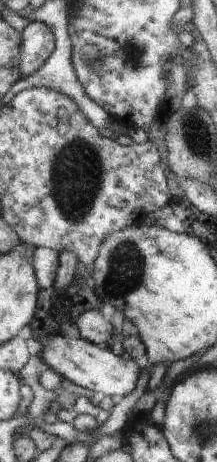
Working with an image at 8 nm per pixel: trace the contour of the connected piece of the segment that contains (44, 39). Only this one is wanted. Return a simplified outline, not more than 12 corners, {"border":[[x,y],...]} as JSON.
{"border":[[47,23],[22,31],[22,78],[35,75],[53,55]]}

